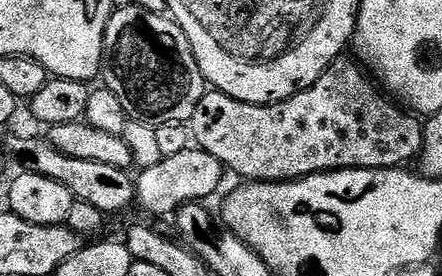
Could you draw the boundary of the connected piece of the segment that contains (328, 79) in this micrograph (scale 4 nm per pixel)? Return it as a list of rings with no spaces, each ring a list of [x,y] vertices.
[[[347,59],[335,60],[325,74],[313,82],[313,86],[276,104],[250,104],[229,98],[223,92],[204,91],[189,121],[191,136],[195,139],[192,141],[213,154],[213,158],[223,163],[224,169],[231,171],[232,168],[247,182],[299,180],[318,172],[338,172],[345,168],[397,168],[410,165],[407,163],[411,159],[412,163],[423,150],[420,117],[404,110],[398,103],[387,104],[388,97],[372,83],[368,73],[354,59]]]

